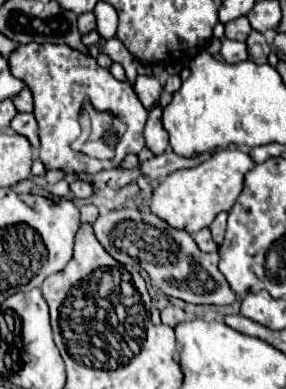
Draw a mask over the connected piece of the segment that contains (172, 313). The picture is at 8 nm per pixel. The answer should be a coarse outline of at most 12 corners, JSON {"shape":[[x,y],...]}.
{"shape":[[169,305],[161,311],[161,321],[169,327],[185,321],[181,307]]}

